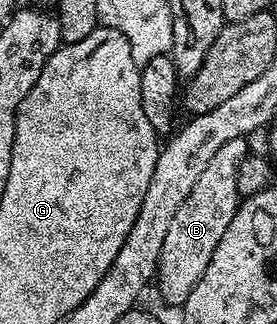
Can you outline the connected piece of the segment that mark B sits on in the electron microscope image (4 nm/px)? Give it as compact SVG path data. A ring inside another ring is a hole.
M232 140L212 156L203 174L199 174L191 194L187 194L183 206L179 206L175 213L167 238L163 238L163 254L159 254L155 288L161 291L162 298L169 304L185 305L199 278L203 278L203 270L207 270L207 262L211 262L211 254L215 254L215 246L219 246L219 238L223 238L223 230L227 230L227 226L231 226L231 218L235 218L237 206L243 199L237 189L237 167L247 155L243 145L241 140Z

